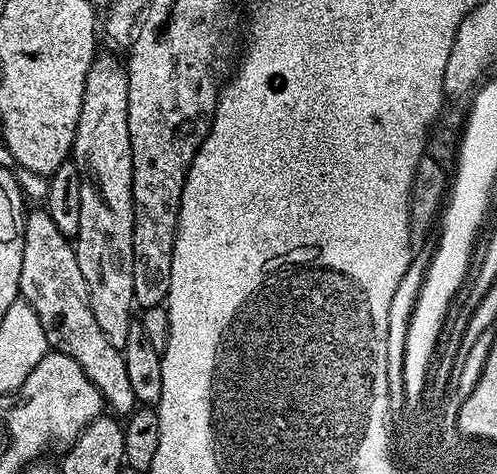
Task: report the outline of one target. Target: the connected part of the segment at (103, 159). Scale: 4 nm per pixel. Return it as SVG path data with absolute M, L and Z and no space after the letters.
M99 53L88 68L84 84L84 96L80 104L80 120L76 124L76 136L72 161L82 178L80 188L80 228L73 243L80 272L84 272L84 284L88 284L92 316L100 324L100 332L108 336L113 346L122 348L128 337L128 326L132 319L130 309L135 309L132 288L132 264L134 253L134 197L132 196L132 144L128 136L128 80L126 67L114 63L110 54Z

